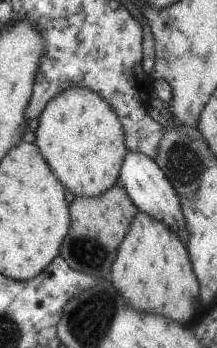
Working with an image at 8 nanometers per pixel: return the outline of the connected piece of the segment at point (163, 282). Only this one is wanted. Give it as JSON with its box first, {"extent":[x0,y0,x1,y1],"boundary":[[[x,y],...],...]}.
{"extent":[109,211,200,325],"boundary":[[[138,211],[131,218],[128,232],[121,240],[113,260],[109,279],[123,300],[135,310],[159,314],[180,325],[194,320],[200,312],[198,282],[186,244],[173,230],[145,212]]]}

